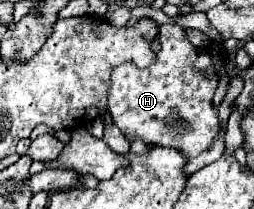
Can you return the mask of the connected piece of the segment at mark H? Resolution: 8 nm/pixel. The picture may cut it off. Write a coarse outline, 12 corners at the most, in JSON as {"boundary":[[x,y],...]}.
{"boundary":[[161,25],[147,69],[113,69],[129,141],[197,157],[219,135],[215,45]]}

